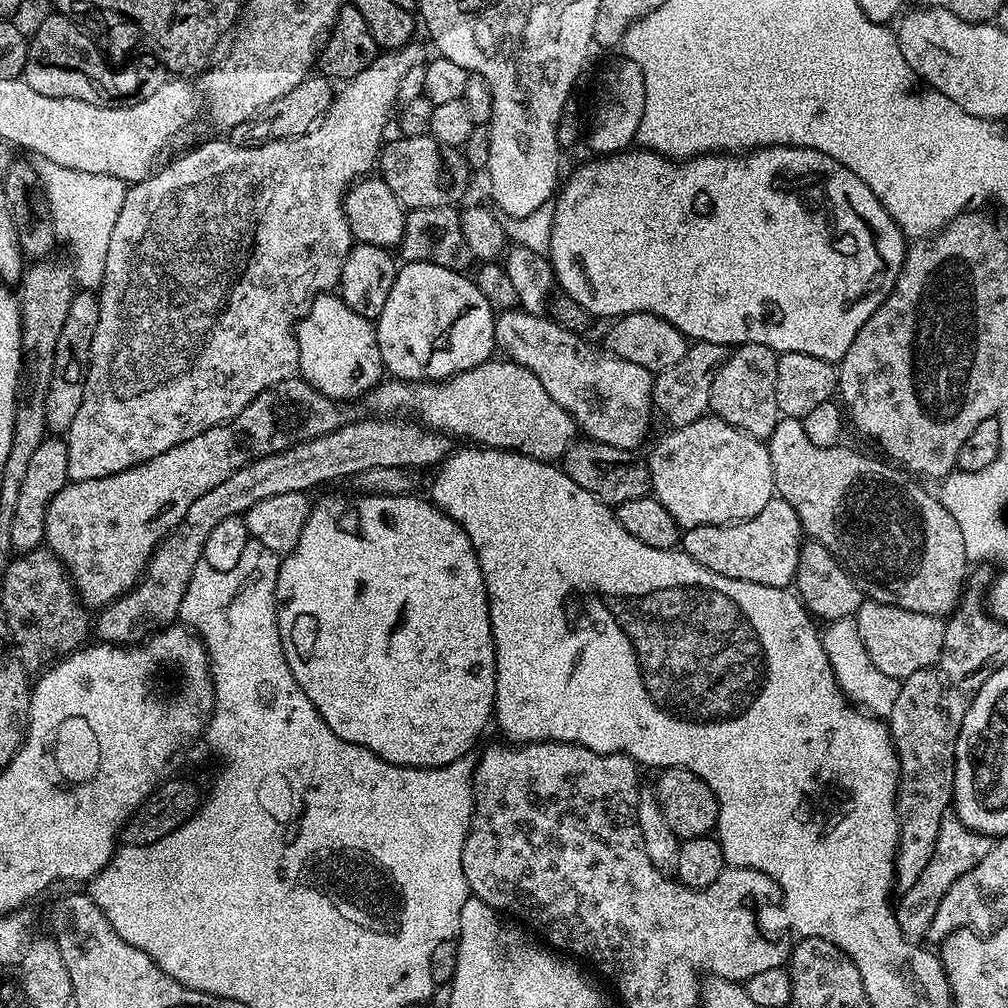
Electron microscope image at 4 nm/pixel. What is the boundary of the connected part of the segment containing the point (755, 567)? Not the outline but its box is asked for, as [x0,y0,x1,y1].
[682,498,802,588]

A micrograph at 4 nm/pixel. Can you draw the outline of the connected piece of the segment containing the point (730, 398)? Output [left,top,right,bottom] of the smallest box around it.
[710,344,782,441]

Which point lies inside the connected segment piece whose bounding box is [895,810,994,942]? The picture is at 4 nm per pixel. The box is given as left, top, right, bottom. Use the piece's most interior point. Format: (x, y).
(958, 849)

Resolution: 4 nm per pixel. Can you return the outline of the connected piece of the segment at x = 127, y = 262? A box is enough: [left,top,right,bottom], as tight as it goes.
[66,42,425,480]

